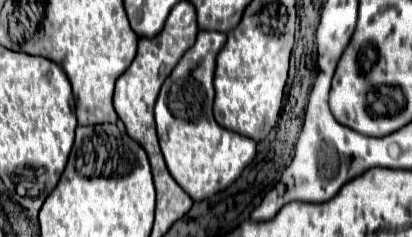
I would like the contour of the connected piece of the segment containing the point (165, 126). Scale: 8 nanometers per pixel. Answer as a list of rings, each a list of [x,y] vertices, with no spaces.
[[[199,31],[195,45],[165,79],[155,105],[157,135],[165,163],[173,179],[193,201],[203,201],[227,189],[255,157],[255,141],[219,127],[213,119],[215,59],[225,47],[225,41],[225,33]]]

